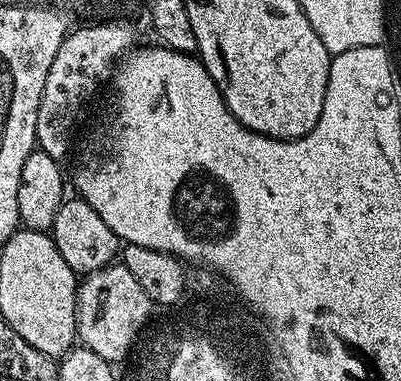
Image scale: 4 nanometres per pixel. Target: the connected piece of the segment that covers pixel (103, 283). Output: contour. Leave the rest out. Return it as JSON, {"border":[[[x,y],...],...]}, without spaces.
{"border":[[[111,263],[104,269],[85,274],[78,287],[76,303],[77,340],[92,350],[100,359],[111,363],[131,356],[139,334],[147,328],[152,302],[144,295],[144,287],[136,283],[132,271],[120,263]]]}

